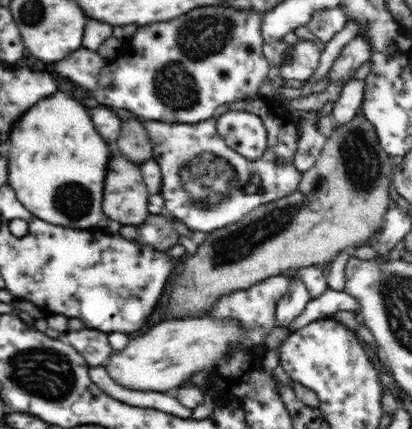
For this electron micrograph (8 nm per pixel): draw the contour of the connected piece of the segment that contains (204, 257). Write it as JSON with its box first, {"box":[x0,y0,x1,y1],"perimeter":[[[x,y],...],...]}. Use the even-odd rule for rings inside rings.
{"box":[165,113,395,318],"perimeter":[[[357,113],[349,122],[338,125],[325,141],[316,163],[307,172],[302,172],[299,194],[303,198],[299,198],[299,194],[294,192],[275,202],[258,206],[239,222],[208,232],[206,239],[198,246],[199,252],[183,262],[183,270],[171,286],[165,318],[185,318],[195,310],[201,310],[203,315],[203,310],[210,310],[223,295],[243,291],[266,278],[285,274],[285,270],[289,268],[321,266],[336,258],[341,250],[363,246],[367,238],[371,238],[377,230],[382,230],[389,202],[394,202],[395,196],[389,196],[394,165],[392,157],[380,146],[372,123],[363,114]]]}

